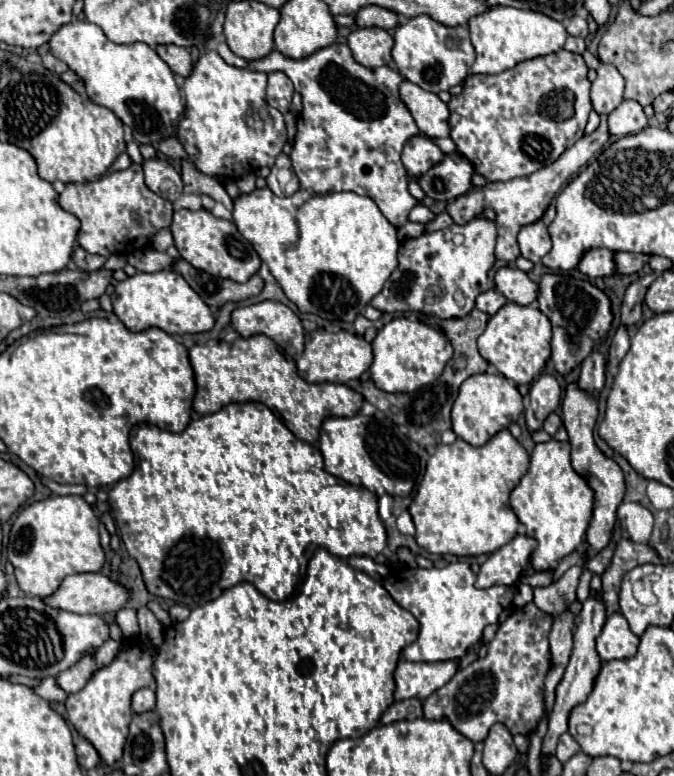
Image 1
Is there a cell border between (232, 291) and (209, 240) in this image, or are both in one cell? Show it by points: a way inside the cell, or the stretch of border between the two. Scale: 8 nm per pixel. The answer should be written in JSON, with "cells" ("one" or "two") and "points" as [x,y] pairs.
{"cells":"two","points":[[176,255],[183,257],[192,267],[201,269],[212,275],[212,277],[232,279],[236,283],[245,283],[250,277],[258,274]]}

